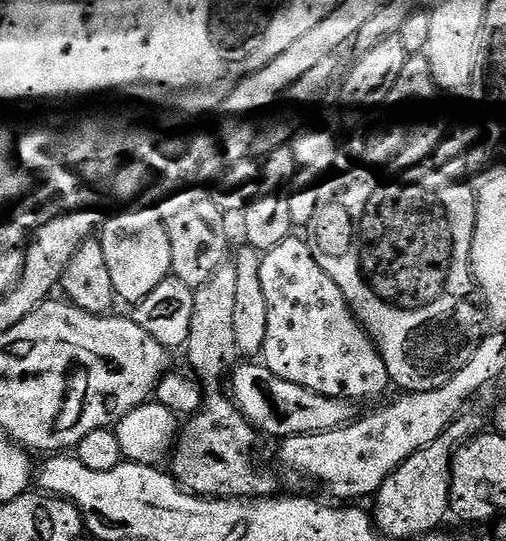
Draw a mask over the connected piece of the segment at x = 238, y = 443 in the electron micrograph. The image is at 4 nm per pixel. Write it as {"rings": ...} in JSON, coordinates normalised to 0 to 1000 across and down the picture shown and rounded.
{"rings":[[[425,726],[417,734],[415,728],[403,739],[399,756],[360,787],[334,852],[334,872],[372,911],[385,911],[391,919],[502,922],[538,917],[545,909],[543,882],[504,861],[504,808],[508,810],[504,787],[480,771],[472,750],[455,732],[439,734],[437,728]]]}

